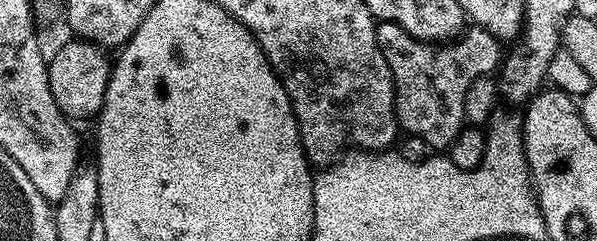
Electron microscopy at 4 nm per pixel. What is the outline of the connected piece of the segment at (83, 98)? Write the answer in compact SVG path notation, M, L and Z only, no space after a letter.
M78 37L70 40L72 43L63 43L55 51L55 56L50 56L47 65L47 76L49 77L49 93L53 93L53 101L66 115L68 120L87 119L98 116L105 89L109 85L111 76L112 60L104 48L96 43L89 43Z

